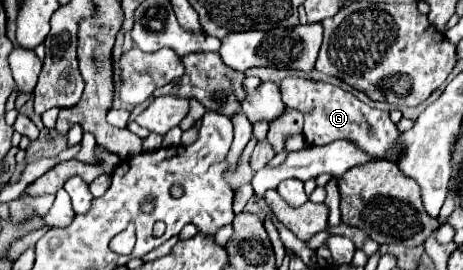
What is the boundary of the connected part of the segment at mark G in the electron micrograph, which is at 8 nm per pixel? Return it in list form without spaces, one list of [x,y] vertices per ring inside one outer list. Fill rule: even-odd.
[[[287,77],[281,81],[281,95],[287,107],[297,109],[305,115],[305,141],[307,145],[327,145],[335,139],[347,139],[357,143],[367,155],[373,157],[389,157],[389,161],[397,161],[401,155],[401,131],[391,121],[387,111],[373,109],[367,103],[359,101],[353,93],[343,91],[331,83],[311,81],[303,77]]]

